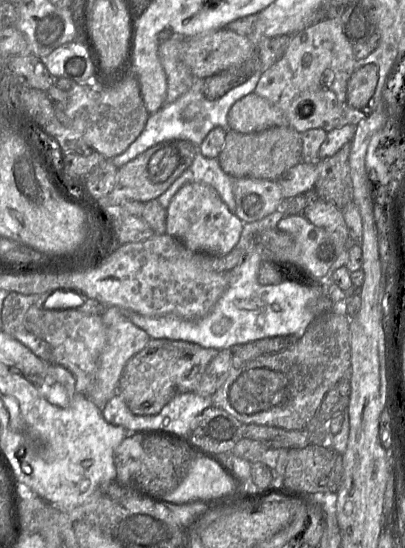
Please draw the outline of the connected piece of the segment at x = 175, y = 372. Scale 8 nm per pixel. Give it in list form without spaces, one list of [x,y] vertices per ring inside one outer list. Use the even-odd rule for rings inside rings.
[[[151,339],[125,365],[118,382],[118,395],[124,399],[132,413],[136,415],[155,415],[175,396],[181,393],[195,392],[208,364],[218,352],[217,349],[205,348],[187,341]]]

